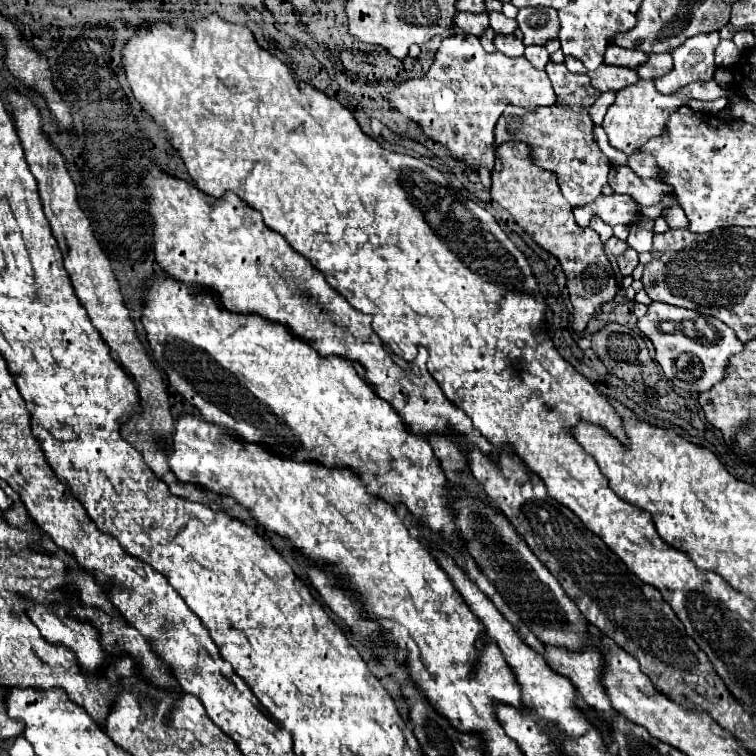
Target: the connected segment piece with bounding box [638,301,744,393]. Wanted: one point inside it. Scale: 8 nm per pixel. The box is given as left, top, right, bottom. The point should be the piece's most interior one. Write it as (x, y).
(692, 366)

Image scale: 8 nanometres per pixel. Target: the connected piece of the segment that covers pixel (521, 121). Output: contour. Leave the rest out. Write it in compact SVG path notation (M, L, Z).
M548 63L546 73L550 77L557 100L552 107L538 107L534 111L526 111L524 107L508 105L500 115L494 131L494 145L502 145L506 141L524 141L532 147L532 159L558 175L560 189L564 199L572 207L588 205L602 195L602 187L606 185L608 173L612 169L610 159L600 151L594 139L594 121L590 119L588 109L602 95L598 89L590 87L588 75L574 75L566 69L566 65Z

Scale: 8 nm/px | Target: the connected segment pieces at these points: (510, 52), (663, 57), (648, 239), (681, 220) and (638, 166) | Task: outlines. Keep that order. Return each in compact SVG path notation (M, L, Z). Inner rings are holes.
M516 29L510 35L496 33L494 47L496 47L496 51L504 53L506 57L520 57L520 55L524 55L524 43L522 43L522 37L520 37L520 29Z
M648 53L648 61L644 65L640 65L640 69L636 69L636 71L640 77L654 79L654 77L668 73L670 69L672 69L670 53Z
M630 229L628 235L628 245L636 249L638 253L648 253L652 249L652 231L642 231L642 229Z
M666 207L666 209L662 209L662 217L666 219L670 229L680 229L680 227L688 225L686 215L684 215L684 211L680 207Z
M636 151L632 157L628 157L628 167L642 179L646 177L652 177L652 179L658 179L660 175L660 169L656 167L656 161L640 151Z

